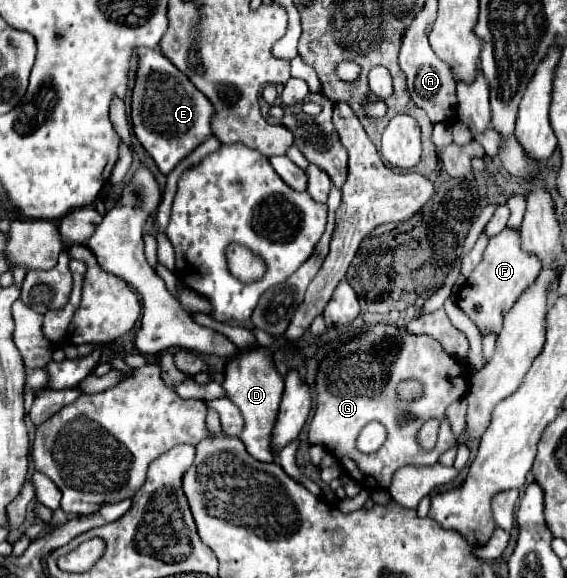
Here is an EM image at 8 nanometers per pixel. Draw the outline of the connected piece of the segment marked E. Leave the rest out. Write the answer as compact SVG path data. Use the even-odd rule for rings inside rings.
M138 49L140 63L136 87L132 93L132 125L138 141L154 159L162 175L168 175L182 159L186 159L198 145L212 137L210 121L214 105L200 93L192 81L182 75L158 49Z

